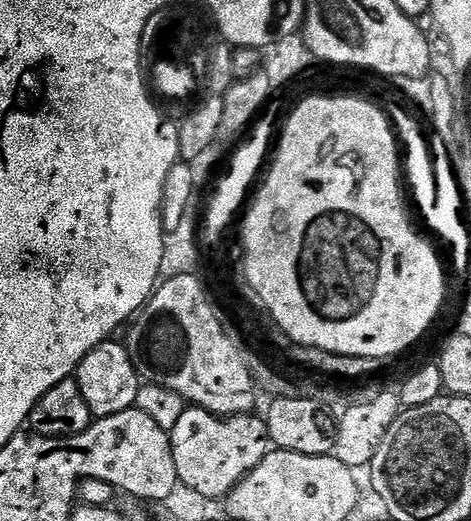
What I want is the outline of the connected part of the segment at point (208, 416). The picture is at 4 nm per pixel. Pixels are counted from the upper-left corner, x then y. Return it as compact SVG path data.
M187 407L180 422L169 429L170 445L176 462L181 487L191 487L210 499L229 497L230 491L242 481L271 451L270 432L265 419L258 414L215 416L214 413Z

